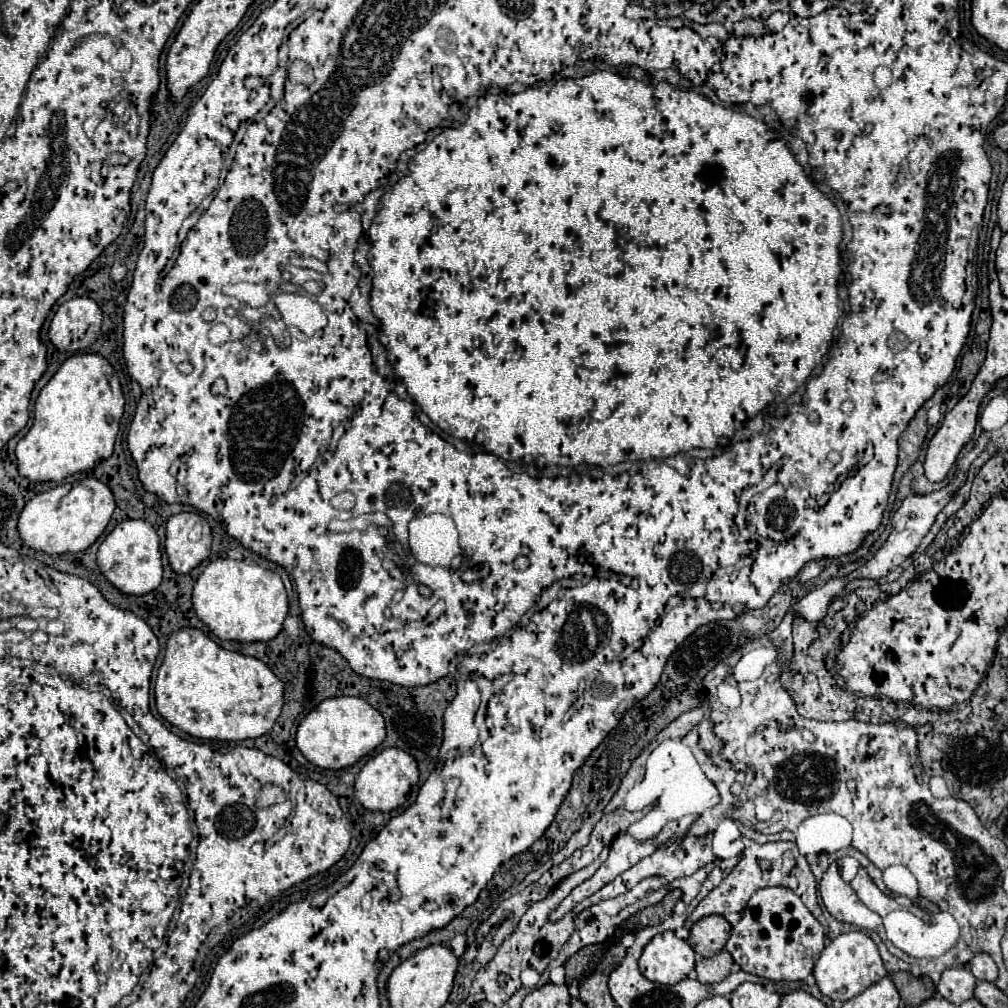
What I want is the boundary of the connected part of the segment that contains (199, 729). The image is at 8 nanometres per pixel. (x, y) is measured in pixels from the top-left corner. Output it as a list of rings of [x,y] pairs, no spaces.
[[[196,628],[174,632],[156,676],[158,714],[202,740],[242,741],[268,734],[284,704],[284,684],[258,658],[230,652]]]

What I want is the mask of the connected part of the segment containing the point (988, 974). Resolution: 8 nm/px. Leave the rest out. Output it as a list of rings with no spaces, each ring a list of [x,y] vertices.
[[[976,954],[970,960],[970,972],[974,974],[974,978],[978,980],[988,980],[994,982],[998,978],[998,968],[994,964],[994,960],[990,958],[990,954]]]

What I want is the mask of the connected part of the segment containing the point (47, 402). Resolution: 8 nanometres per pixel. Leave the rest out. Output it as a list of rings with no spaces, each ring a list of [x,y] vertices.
[[[100,354],[70,356],[36,398],[34,424],[28,430],[28,434],[16,444],[18,474],[32,482],[60,482],[66,476],[94,468],[98,462],[112,456],[122,412],[124,412],[124,394],[114,368]]]

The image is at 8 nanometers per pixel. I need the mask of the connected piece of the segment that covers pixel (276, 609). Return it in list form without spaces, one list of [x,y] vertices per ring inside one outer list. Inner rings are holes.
[[[218,558],[210,562],[198,576],[192,592],[196,616],[220,640],[236,642],[268,642],[278,636],[282,622],[288,616],[288,596],[282,578],[258,564]]]

